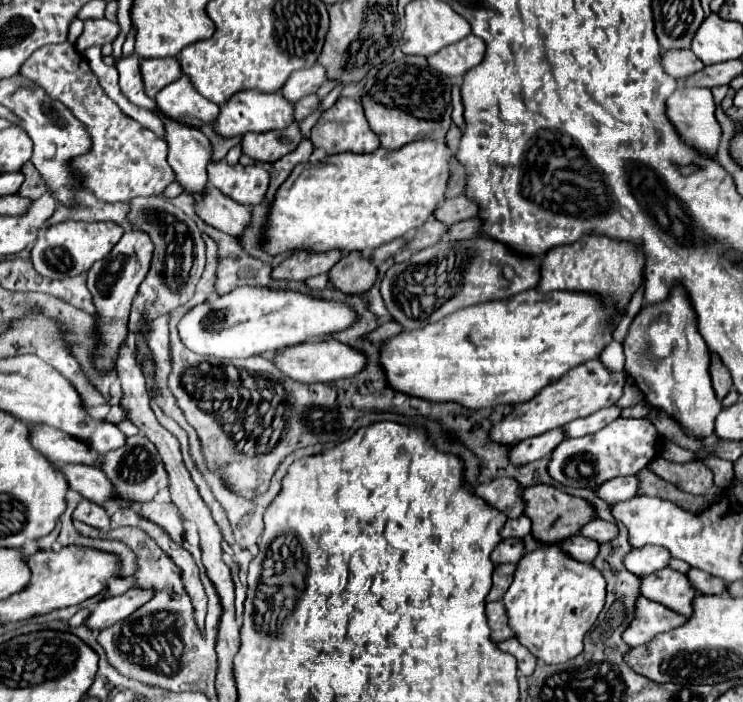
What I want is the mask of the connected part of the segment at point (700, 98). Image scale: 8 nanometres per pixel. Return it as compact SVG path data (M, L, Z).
M709 88L675 90L667 100L667 116L685 142L707 156L715 156L721 128L715 120L715 102Z

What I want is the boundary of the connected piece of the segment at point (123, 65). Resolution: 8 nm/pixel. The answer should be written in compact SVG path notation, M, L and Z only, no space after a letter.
M135 52L129 56L121 56L115 62L115 68L119 72L119 86L121 86L123 94L133 104L153 110L155 102L149 96L145 96L145 90L143 90L143 80L141 80L141 72L139 72L139 56Z

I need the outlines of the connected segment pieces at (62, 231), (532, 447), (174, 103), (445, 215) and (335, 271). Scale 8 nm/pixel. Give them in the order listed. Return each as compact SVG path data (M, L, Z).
M73 220L59 222L45 228L37 236L31 248L31 262L41 276L47 276L51 280L77 276L87 272L97 260L105 258L121 236L123 236L123 228L113 222L73 222Z
M563 430L545 432L545 436L533 436L529 440L521 440L521 444L513 444L509 448L509 462L513 466L523 466L533 460L545 458L553 452L553 448L563 440Z
M181 76L173 84L167 84L157 94L157 108L171 120L201 128L217 118L219 106L203 98L187 76Z
M457 196L453 200L445 200L437 206L437 212L433 212L433 218L451 226L455 222L461 222L461 220L467 220L471 216L477 214L477 206L465 198L465 196Z
M351 252L347 258L339 260L327 276L335 290L345 294L363 294L375 284L377 268L369 258L363 258L359 252Z

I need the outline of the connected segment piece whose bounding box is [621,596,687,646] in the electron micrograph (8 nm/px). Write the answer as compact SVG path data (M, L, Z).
M639 596L635 604L635 616L621 636L629 646L639 646L653 640L653 636L661 632L669 632L681 626L685 620L687 620L685 616L665 608L663 604Z

